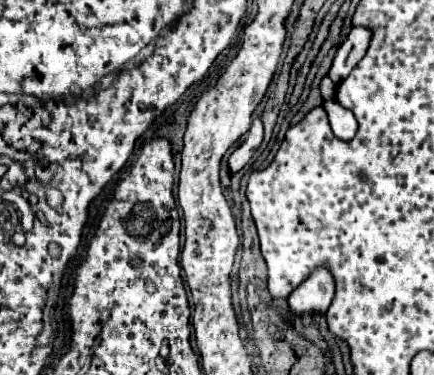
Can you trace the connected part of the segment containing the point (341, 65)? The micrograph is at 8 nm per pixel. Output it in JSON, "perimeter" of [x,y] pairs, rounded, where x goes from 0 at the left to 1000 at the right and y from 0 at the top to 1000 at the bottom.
{"perimeter":[[[816,72],[797,93],[797,104],[779,120],[770,168],[765,168],[760,195],[756,195],[756,205],[770,221],[793,216],[806,200],[806,189],[829,168],[829,157],[843,147],[848,109],[853,109],[853,93],[848,88],[853,83],[843,72]]]}

